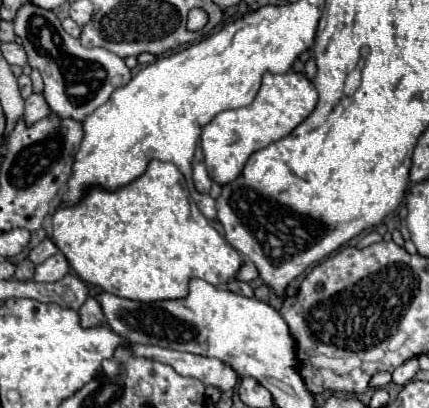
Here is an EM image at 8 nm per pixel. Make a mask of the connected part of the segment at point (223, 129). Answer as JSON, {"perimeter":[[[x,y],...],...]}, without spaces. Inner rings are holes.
{"perimeter":[[[265,73],[261,89],[251,105],[223,111],[203,127],[201,149],[209,177],[219,185],[235,181],[241,175],[251,153],[289,135],[315,109],[315,105],[317,105],[317,91],[303,73],[285,73],[285,75]]]}

